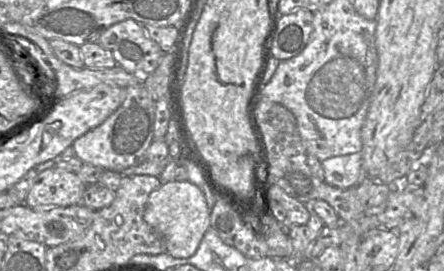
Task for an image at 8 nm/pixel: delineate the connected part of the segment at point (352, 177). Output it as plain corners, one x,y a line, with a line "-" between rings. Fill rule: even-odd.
360,152
335,156
321,162
324,181
334,187
347,189
363,180
363,157

